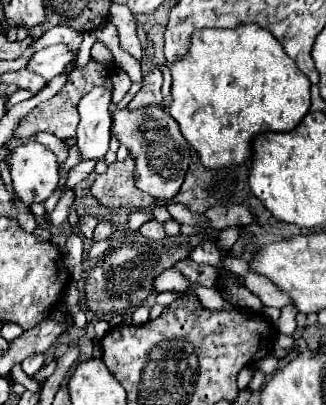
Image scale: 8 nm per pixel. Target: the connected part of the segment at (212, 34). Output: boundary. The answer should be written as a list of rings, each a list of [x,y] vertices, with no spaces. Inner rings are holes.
[[[238,25],[234,29],[202,29],[192,33],[186,55],[170,65],[172,69],[172,105],[168,113],[180,125],[182,135],[198,151],[208,169],[236,167],[252,155],[252,139],[266,131],[292,131],[310,109],[310,81],[288,59],[278,39],[256,25]]]

